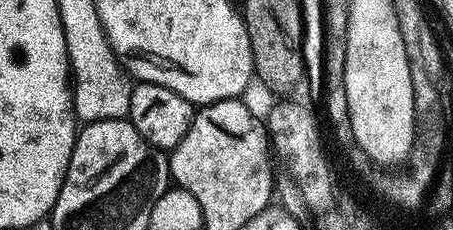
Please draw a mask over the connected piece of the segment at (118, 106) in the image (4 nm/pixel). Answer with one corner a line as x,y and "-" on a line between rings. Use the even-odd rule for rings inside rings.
74,20
74,26
70,28
72,30
66,47
70,57
75,115
83,123
99,122
109,118
126,118
130,113
132,82
124,73
123,63
106,39
102,21

